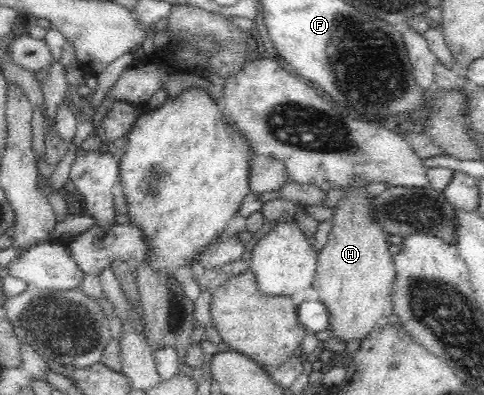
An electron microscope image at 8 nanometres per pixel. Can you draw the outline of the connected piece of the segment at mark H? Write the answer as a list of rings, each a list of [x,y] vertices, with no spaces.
[[[355,182],[350,186],[351,196],[341,200],[335,206],[335,216],[331,220],[333,229],[329,234],[329,240],[324,248],[318,251],[318,267],[316,268],[313,288],[318,292],[318,300],[327,308],[329,320],[329,334],[347,346],[349,343],[364,341],[371,331],[379,326],[380,321],[395,316],[395,307],[392,301],[392,286],[395,282],[395,265],[393,257],[389,253],[390,242],[388,233],[384,232],[379,225],[375,225],[370,214],[372,199],[366,196],[364,182]]]

